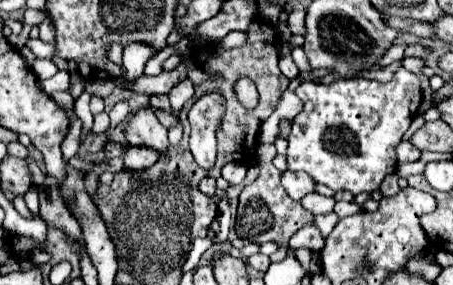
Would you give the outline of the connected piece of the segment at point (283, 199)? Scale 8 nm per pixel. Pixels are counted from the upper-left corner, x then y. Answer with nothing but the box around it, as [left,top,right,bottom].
[236,145,314,261]

